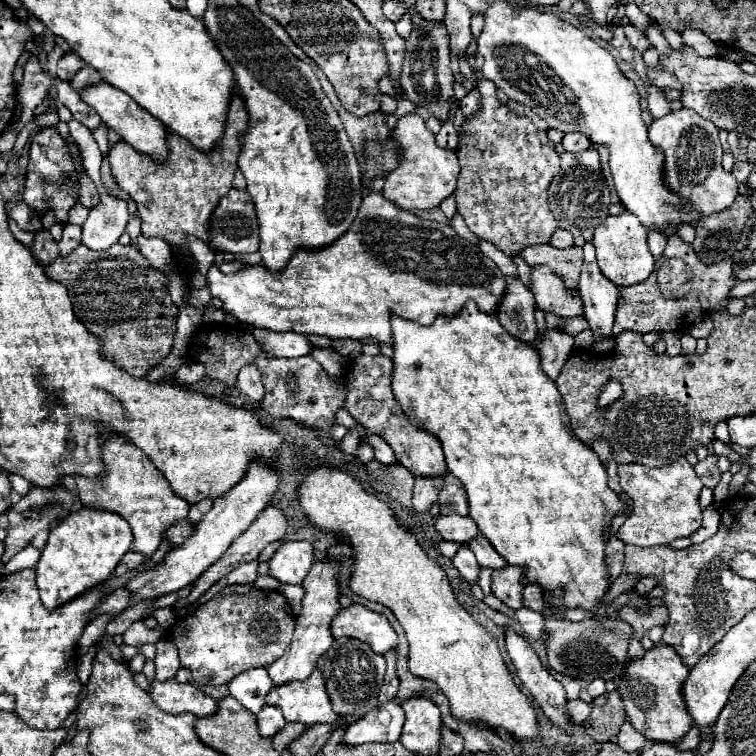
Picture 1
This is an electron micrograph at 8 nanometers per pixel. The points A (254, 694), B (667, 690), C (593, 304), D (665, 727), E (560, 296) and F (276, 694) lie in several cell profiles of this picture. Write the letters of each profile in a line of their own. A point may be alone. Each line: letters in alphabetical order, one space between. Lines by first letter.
A
B D
C
E
F

